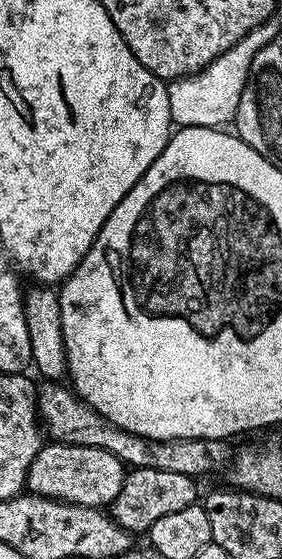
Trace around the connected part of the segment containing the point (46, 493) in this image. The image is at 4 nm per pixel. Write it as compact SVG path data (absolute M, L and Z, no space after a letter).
M45 442L27 470L24 487L44 500L62 500L68 504L105 510L112 505L119 490L123 490L126 475L126 465L115 458L115 454L107 454L107 450L95 450L95 446Z

